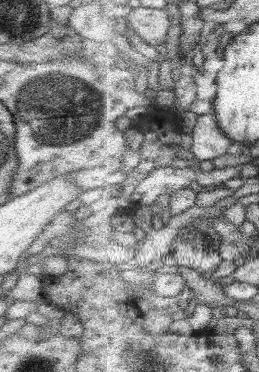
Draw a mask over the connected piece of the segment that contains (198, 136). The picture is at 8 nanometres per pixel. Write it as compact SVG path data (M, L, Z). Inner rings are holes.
M215 113L199 117L193 137L191 152L200 162L213 162L213 159L227 155L227 149L235 143L222 131Z

